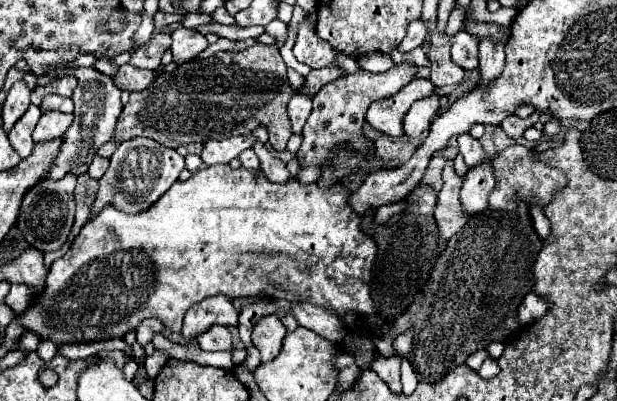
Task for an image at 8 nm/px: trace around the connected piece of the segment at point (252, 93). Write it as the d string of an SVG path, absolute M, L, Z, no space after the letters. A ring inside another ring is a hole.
M254 44L240 52L216 52L204 62L208 64L198 72L192 70L192 62L186 62L178 66L176 74L160 74L150 90L130 94L130 102L124 106L116 122L112 140L98 150L98 156L110 158L124 138L130 140L134 136L146 136L164 144L166 148L178 148L180 144L250 134L258 126L266 126L270 146L282 152L292 136L286 112L292 94L300 92L308 98L314 98L324 84L344 76L338 66L330 64L322 70L312 70L304 78L304 86L296 90L286 78L286 64L278 52L278 46L266 44Z

